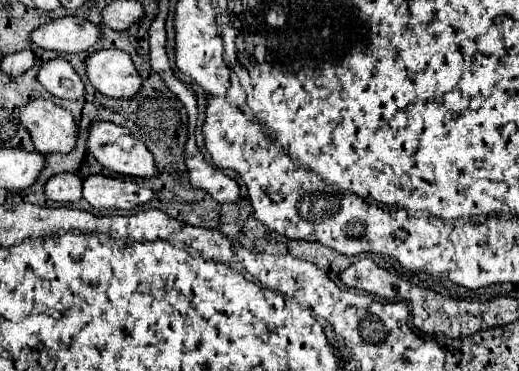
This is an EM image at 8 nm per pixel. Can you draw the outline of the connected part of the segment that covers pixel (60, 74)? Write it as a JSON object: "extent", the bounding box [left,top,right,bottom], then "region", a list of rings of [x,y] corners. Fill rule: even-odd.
{"extent":[37,58,85,100],"region":[[[55,58],[55,60],[45,62],[37,78],[43,84],[43,88],[49,90],[55,98],[77,100],[85,96],[85,84],[67,60]]]}

